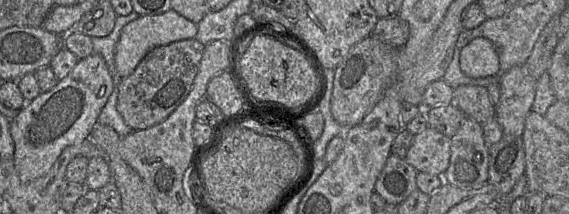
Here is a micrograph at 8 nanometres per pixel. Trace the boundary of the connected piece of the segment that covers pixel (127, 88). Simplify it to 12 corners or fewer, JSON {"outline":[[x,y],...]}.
{"outline":[[205,45],[156,47],[121,78],[117,109],[132,130],[186,99]]}

